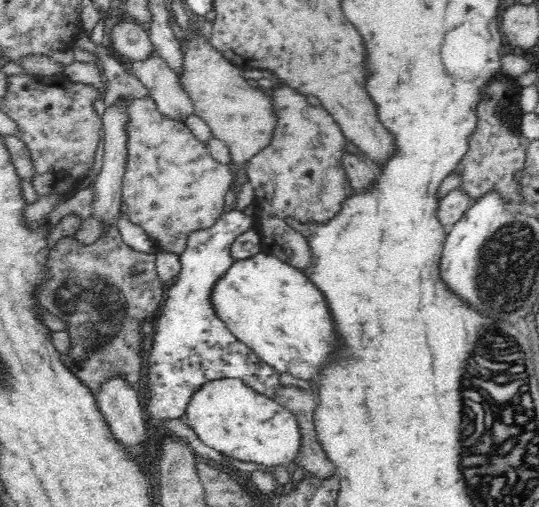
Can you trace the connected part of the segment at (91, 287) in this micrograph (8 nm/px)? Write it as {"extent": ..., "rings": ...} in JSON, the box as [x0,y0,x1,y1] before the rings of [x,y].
{"extent":[33,223,163,399],"rings":[[[113,223],[92,243],[79,243],[74,236],[63,236],[49,248],[43,271],[44,284],[41,281],[34,286],[33,301],[37,308],[50,311],[66,326],[70,347],[66,353],[60,354],[63,366],[90,390],[95,399],[100,387],[115,376],[122,376],[135,392],[139,392],[143,380],[143,356],[138,326],[143,318],[152,317],[163,302],[163,282],[156,271],[155,253],[133,249],[123,241],[118,226]]]}

